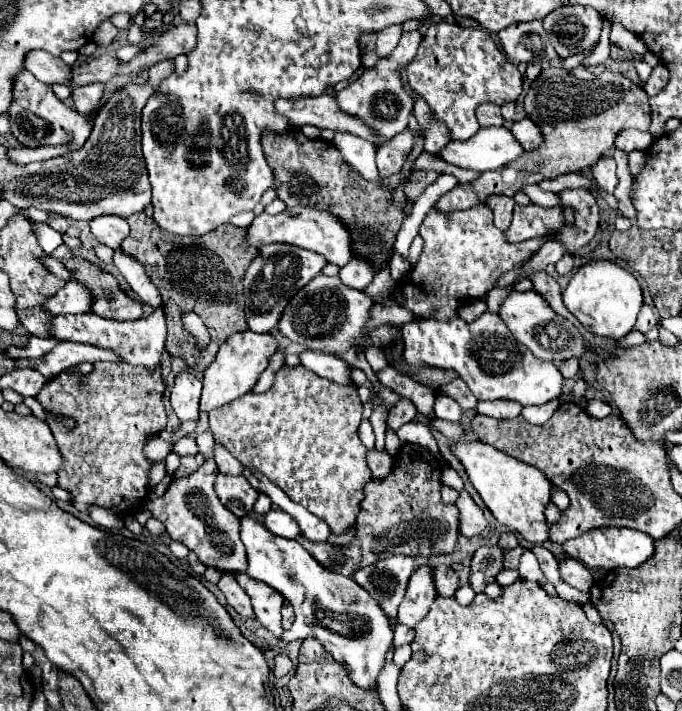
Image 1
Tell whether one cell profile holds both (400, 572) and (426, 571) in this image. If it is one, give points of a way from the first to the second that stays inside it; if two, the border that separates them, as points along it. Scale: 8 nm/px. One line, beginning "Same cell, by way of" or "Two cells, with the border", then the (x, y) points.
Two cells, with the border (397, 623), (398, 608), (400, 607), (402, 600), (404, 599), (408, 582), (410, 581), (411, 575), (414, 573), (415, 570)

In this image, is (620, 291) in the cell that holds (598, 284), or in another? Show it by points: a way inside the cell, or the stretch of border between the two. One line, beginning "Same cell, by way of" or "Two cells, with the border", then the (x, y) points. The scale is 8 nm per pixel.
Same cell, by way of (609, 281)

